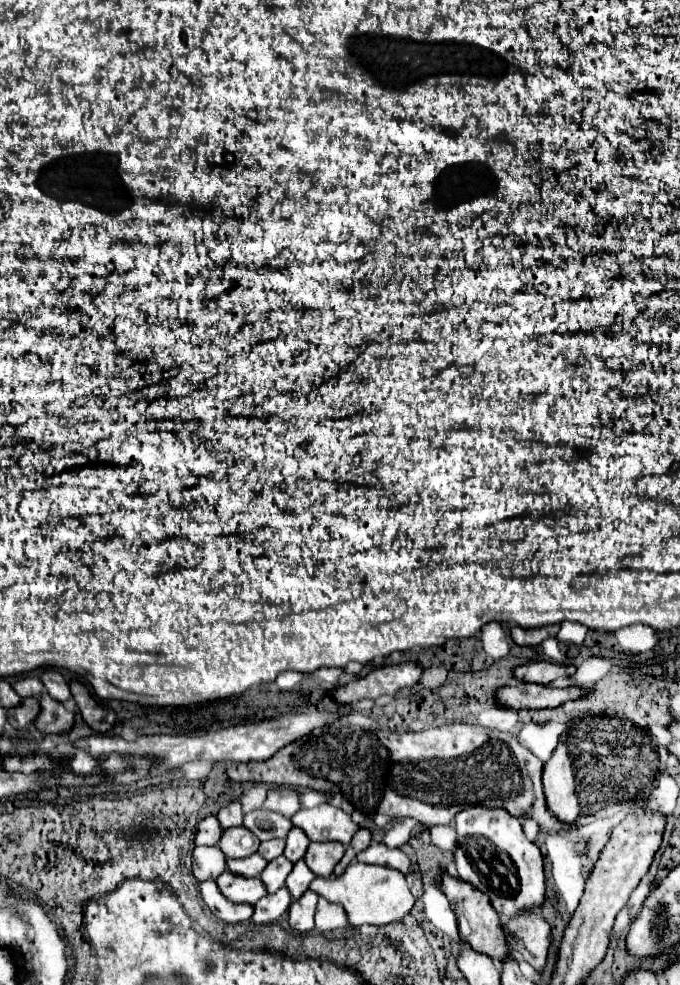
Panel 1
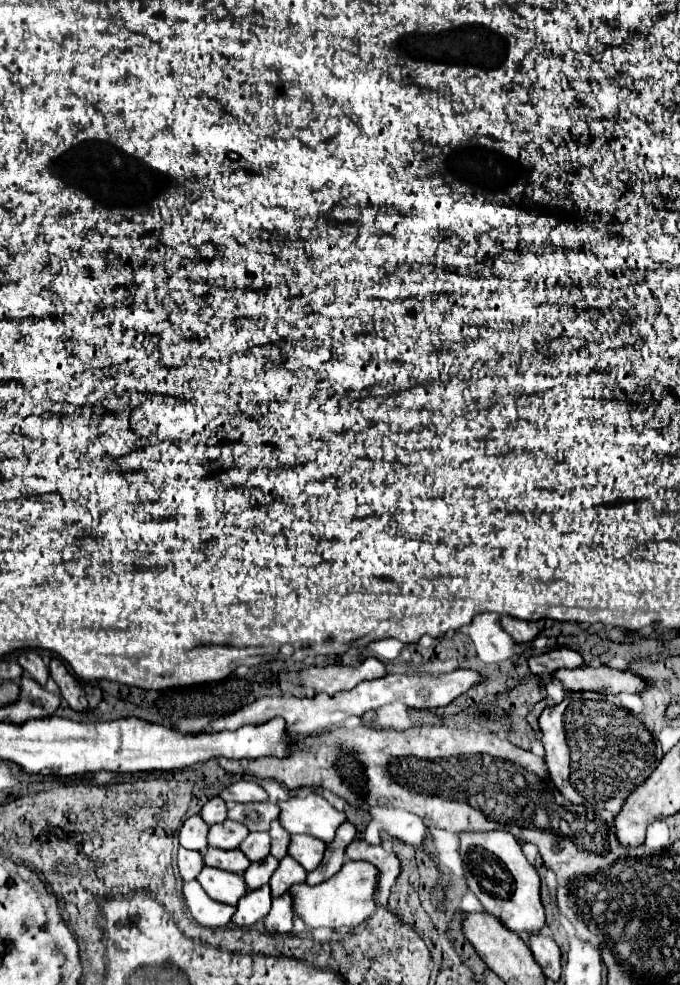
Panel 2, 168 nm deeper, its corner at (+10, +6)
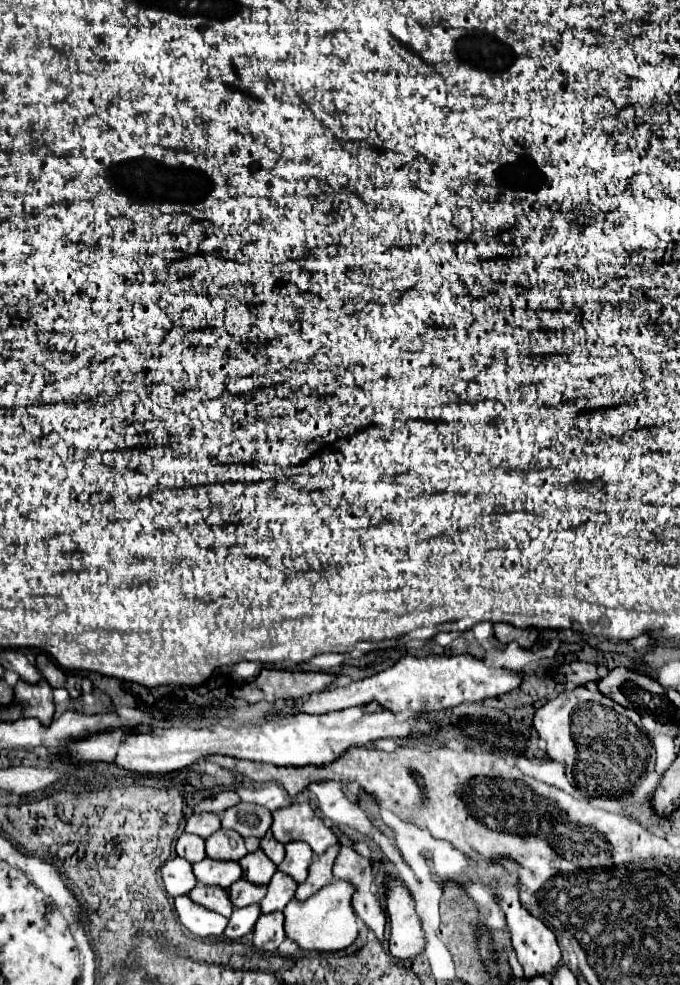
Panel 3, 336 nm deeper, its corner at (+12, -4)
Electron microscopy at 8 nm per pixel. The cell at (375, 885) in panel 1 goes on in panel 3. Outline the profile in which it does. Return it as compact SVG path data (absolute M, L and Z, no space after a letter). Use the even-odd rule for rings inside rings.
M336 880L324 886L320 892L316 892L308 900L292 898L288 906L284 908L286 936L292 938L306 952L312 952L312 950L334 952L334 950L348 948L358 936L356 914L352 910L352 894L354 894L354 886L350 882Z

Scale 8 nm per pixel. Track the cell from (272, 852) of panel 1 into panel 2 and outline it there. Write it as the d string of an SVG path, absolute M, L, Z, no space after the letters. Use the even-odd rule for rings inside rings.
M250 832L248 838L240 844L240 850L248 854L250 862L260 862L270 854L270 836L268 832Z

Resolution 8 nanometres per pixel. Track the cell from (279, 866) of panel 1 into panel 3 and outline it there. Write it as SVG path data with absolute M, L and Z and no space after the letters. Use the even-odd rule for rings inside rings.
M240 878L238 882L234 882L230 888L230 900L236 908L242 908L242 906L248 906L248 904L254 904L254 902L260 902L262 896L266 896L266 886L258 886L258 884L250 884L248 880Z

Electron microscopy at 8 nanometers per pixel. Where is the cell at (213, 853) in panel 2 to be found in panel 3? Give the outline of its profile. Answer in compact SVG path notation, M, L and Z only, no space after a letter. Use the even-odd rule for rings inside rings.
M210 858L196 862L194 874L196 874L198 882L202 882L202 884L212 884L212 886L222 886L222 888L230 888L230 884L234 884L236 880L242 878L242 870L240 870L238 862L232 862L232 860L214 862Z

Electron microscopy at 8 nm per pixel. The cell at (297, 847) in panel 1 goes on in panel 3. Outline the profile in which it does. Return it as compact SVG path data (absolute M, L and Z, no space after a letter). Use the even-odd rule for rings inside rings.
M266 832L266 836L260 840L260 848L264 850L264 854L278 866L284 858L284 844L280 844L278 840L274 840L272 832Z

